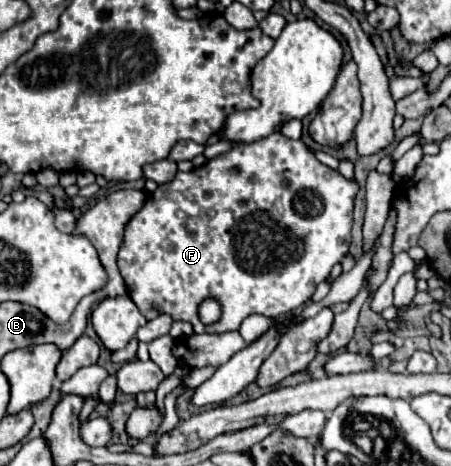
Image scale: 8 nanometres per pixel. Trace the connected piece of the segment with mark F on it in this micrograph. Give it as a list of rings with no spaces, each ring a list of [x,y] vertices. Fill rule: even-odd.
[[[272,133],[272,135],[268,135],[260,141],[254,141],[250,145],[236,145],[236,147],[232,147],[232,151],[210,159],[208,163],[204,163],[202,167],[198,167],[194,171],[188,171],[188,173],[178,171],[172,181],[158,185],[158,189],[148,195],[144,207],[124,227],[124,241],[122,241],[122,247],[120,247],[120,253],[118,253],[118,269],[120,269],[120,273],[126,281],[128,295],[132,297],[132,301],[136,303],[136,307],[140,309],[140,313],[146,319],[154,319],[160,313],[168,313],[168,315],[172,315],[174,321],[192,323],[196,333],[238,331],[242,321],[248,315],[254,315],[254,313],[266,315],[266,317],[288,315],[290,311],[296,311],[300,305],[306,305],[310,301],[316,285],[320,281],[324,281],[328,277],[328,273],[332,271],[332,267],[336,263],[340,263],[342,257],[348,253],[350,229],[352,229],[352,207],[354,207],[356,193],[358,193],[356,181],[348,181],[340,175],[340,171],[334,171],[334,169],[322,165],[314,157],[314,153],[300,139],[294,141],[294,139],[284,137],[282,133]],[[178,209],[182,213],[186,213],[186,217],[178,217]],[[208,211],[214,211],[214,217],[208,217]],[[206,297],[214,297],[222,307],[220,319],[212,325],[204,325],[198,319],[198,305]]]

